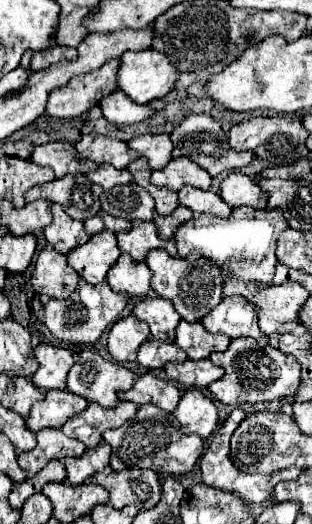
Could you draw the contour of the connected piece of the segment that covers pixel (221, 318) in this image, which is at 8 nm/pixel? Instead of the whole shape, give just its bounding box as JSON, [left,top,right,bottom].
[202,297,268,345]

